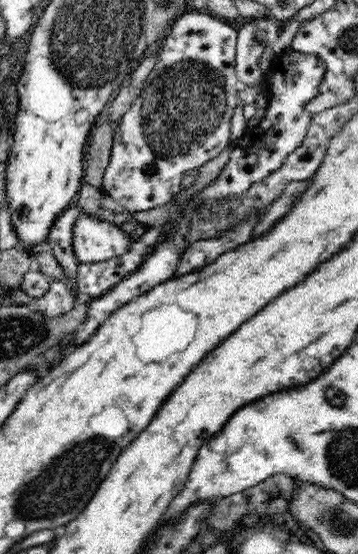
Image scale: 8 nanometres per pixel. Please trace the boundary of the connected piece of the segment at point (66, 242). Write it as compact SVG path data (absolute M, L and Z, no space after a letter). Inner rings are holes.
M69 206L53 223L47 242L53 257L57 258L57 262L61 264L61 268L65 270L68 276L67 285L77 294L77 268L80 261L75 257L73 251L73 224L75 220L83 215L75 206Z

